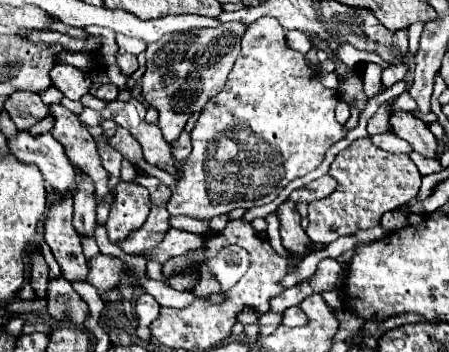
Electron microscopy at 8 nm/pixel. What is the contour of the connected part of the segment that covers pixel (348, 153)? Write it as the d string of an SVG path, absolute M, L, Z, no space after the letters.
M370 138L354 140L336 156L330 174L338 180L338 188L324 200L308 204L310 224L306 234L316 244L330 244L338 236L354 234L358 228L372 228L384 212L396 210L410 202L420 188L420 172L408 154L386 154L370 142Z

